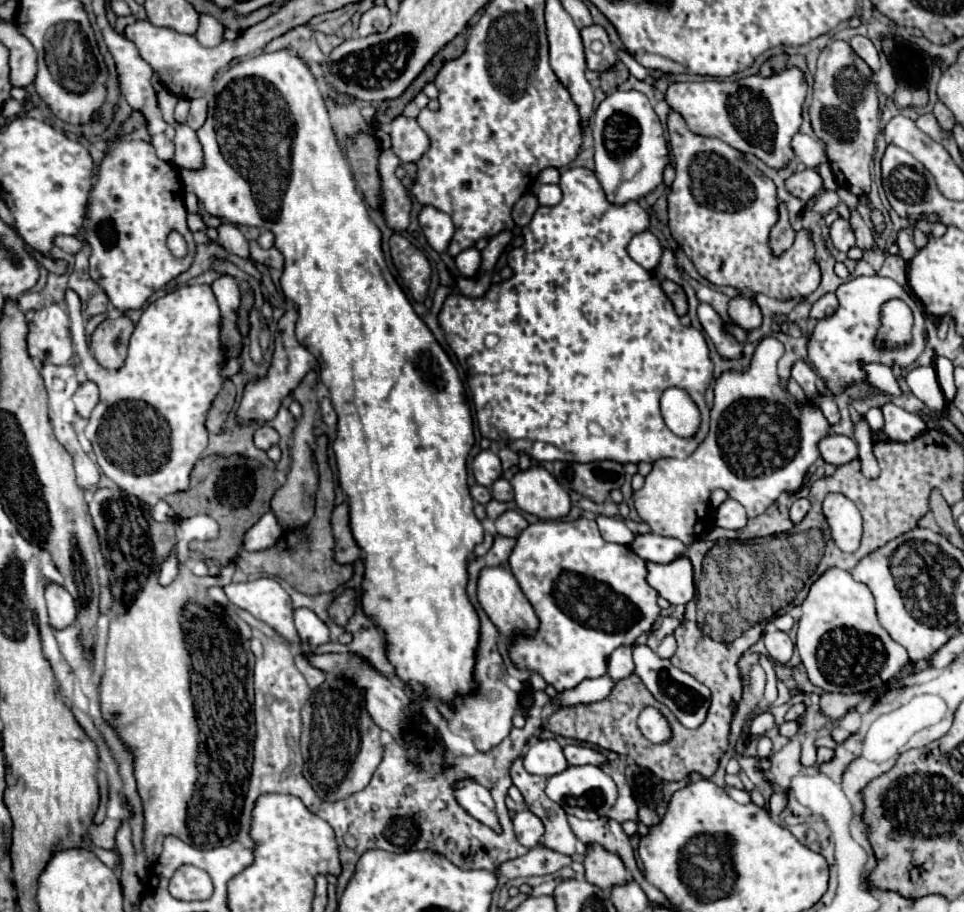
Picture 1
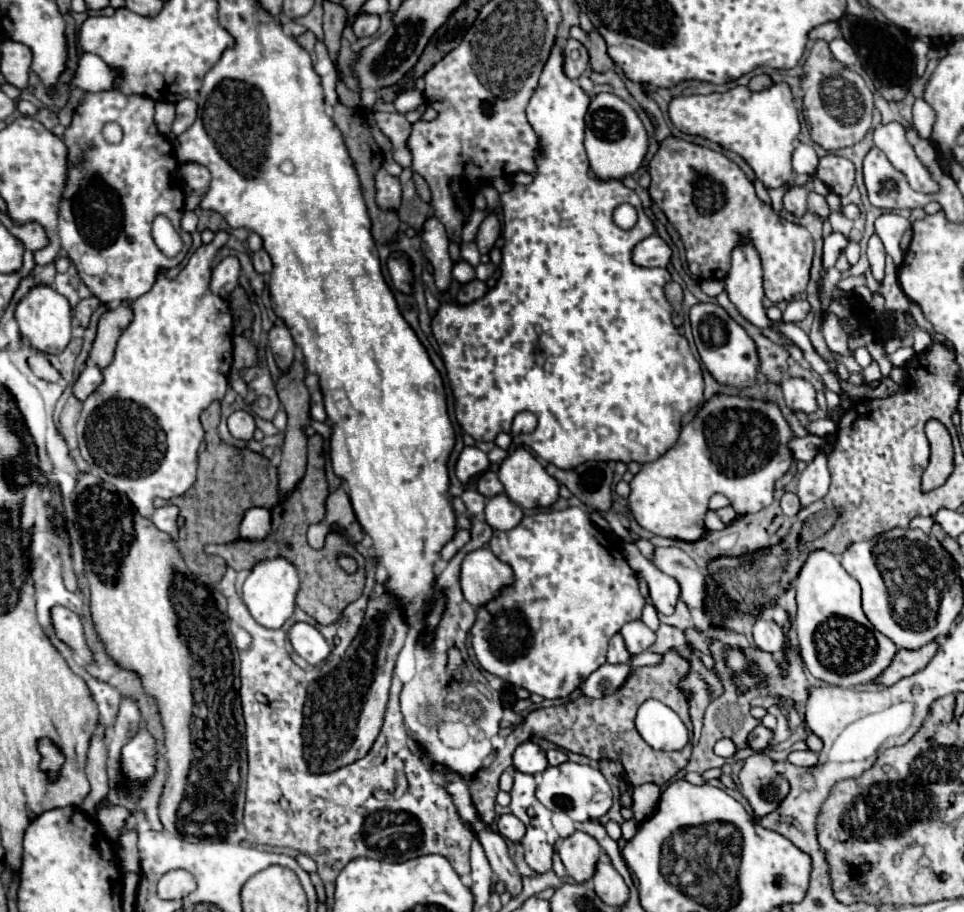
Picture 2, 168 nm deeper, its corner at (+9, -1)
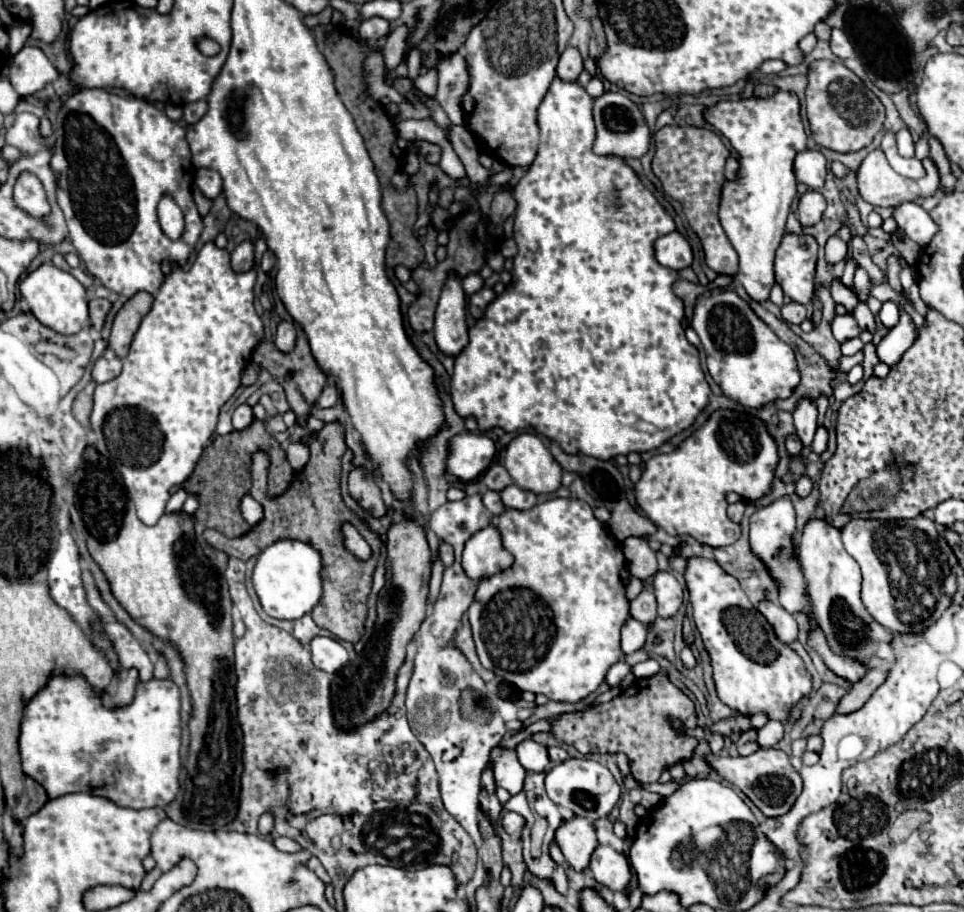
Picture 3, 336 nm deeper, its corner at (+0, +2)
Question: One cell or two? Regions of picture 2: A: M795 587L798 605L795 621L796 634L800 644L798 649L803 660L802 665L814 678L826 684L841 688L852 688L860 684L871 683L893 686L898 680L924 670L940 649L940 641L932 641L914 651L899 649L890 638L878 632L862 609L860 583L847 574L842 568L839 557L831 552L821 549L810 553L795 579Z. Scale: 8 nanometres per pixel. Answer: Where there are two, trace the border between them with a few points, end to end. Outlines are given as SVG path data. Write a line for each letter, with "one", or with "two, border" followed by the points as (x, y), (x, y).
A: two, border (899, 649), (889, 665), (874, 682)

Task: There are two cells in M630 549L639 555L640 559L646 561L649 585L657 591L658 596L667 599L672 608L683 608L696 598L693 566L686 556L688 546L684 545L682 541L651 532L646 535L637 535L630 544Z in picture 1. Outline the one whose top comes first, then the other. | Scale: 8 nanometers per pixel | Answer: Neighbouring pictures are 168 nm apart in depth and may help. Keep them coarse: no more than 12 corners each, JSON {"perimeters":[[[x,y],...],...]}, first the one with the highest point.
{"perimeters":[[[651,532],[630,549],[646,562],[666,564],[686,556],[678,539]],[[687,556],[673,563],[646,562],[658,596],[683,608],[696,598]]]}

